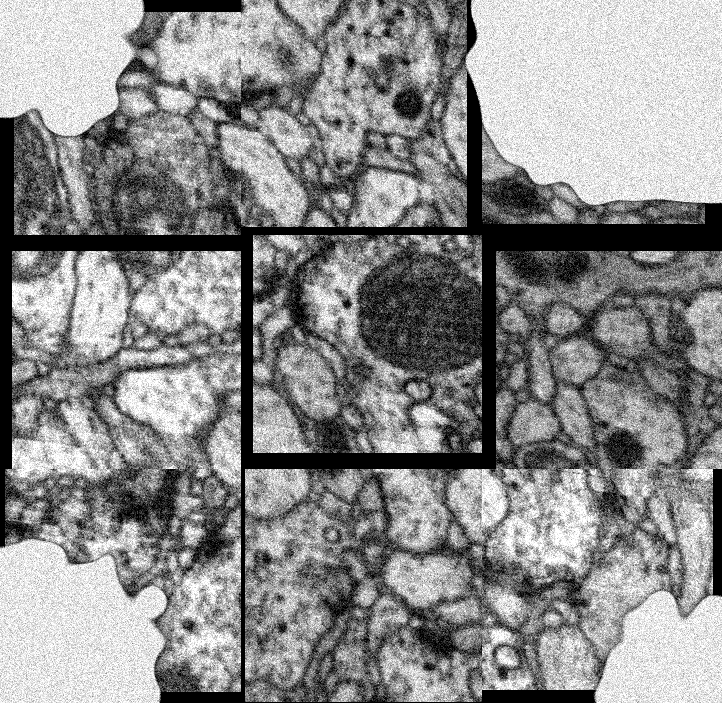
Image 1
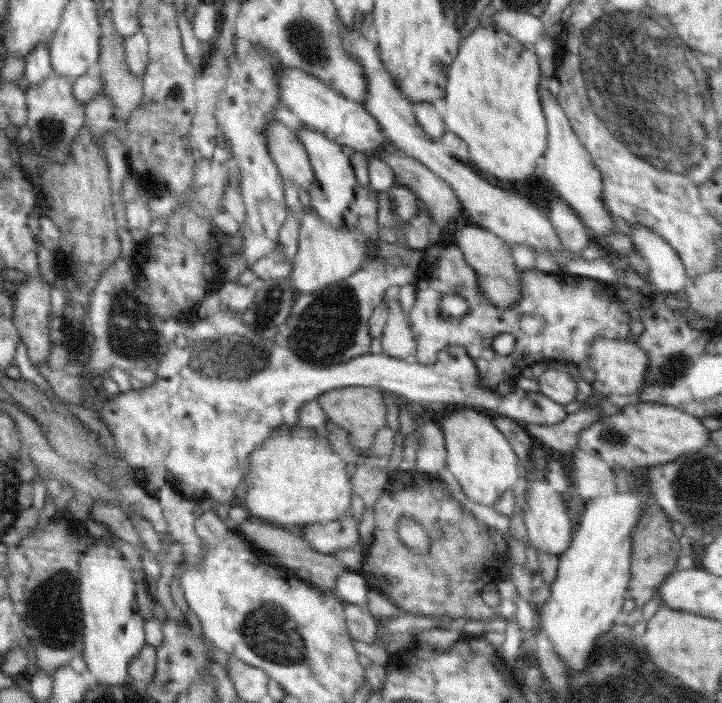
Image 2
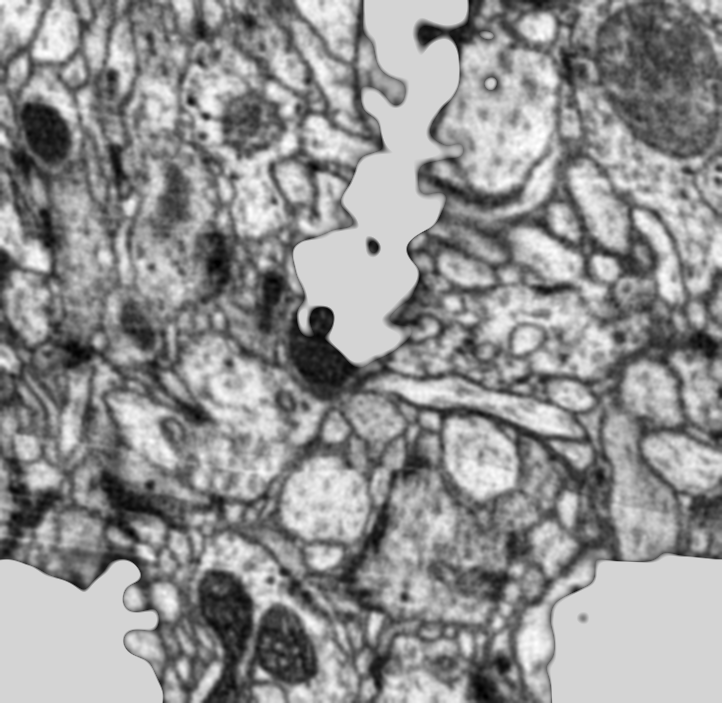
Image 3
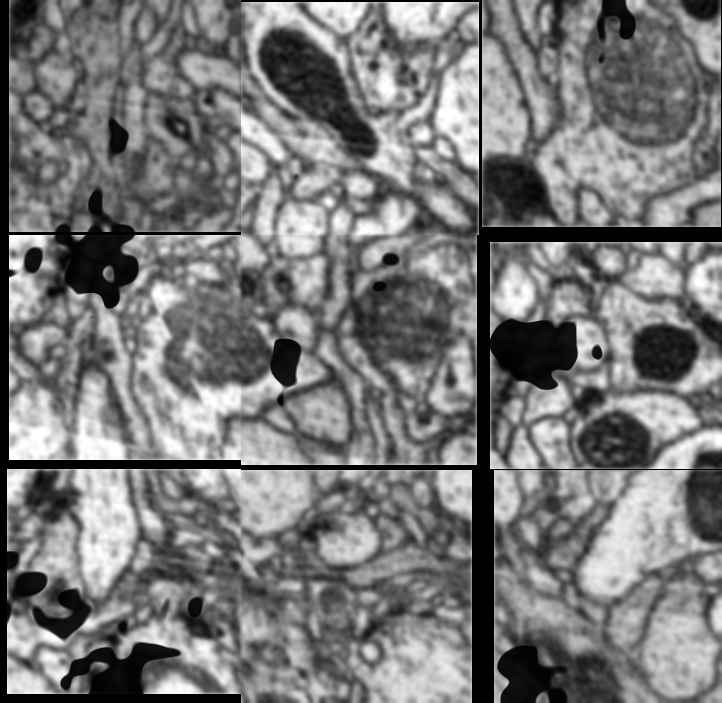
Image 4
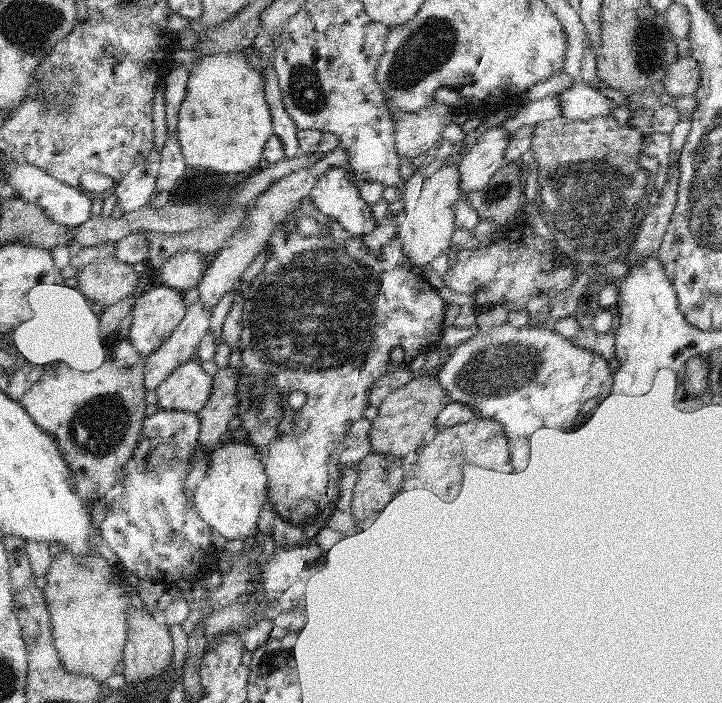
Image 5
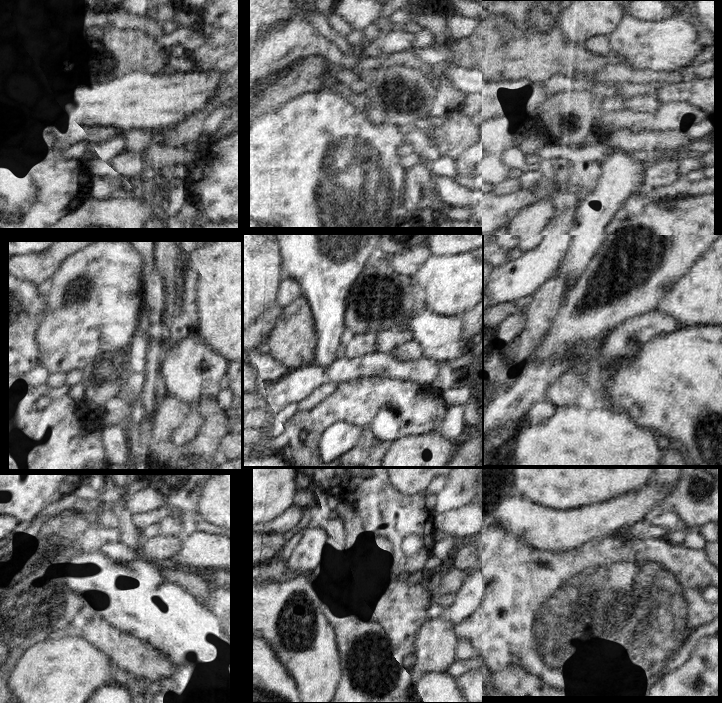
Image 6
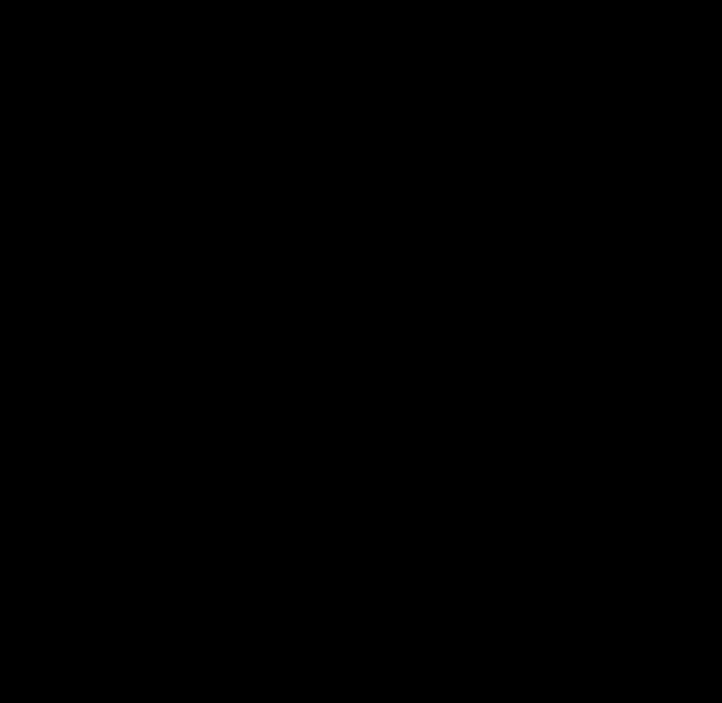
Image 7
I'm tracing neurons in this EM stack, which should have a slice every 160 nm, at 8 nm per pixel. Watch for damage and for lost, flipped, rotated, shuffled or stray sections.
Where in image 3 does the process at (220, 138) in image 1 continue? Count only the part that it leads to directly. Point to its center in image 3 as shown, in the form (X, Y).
(295, 180)

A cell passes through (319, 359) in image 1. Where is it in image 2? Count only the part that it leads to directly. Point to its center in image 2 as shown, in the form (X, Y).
(361, 409)

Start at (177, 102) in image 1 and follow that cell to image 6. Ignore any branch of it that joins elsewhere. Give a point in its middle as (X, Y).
(520, 277)

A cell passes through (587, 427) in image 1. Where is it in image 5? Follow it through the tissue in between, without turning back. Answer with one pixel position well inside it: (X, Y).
(180, 346)

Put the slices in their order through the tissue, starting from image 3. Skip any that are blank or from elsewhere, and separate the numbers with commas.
3, 2, 6, 4, 5, 1

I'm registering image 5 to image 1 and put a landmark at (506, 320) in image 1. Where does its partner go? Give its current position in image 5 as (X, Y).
(238, 278)

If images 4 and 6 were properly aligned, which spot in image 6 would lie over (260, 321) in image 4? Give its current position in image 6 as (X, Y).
(373, 253)

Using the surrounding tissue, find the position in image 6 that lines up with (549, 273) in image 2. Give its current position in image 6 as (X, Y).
(434, 504)

